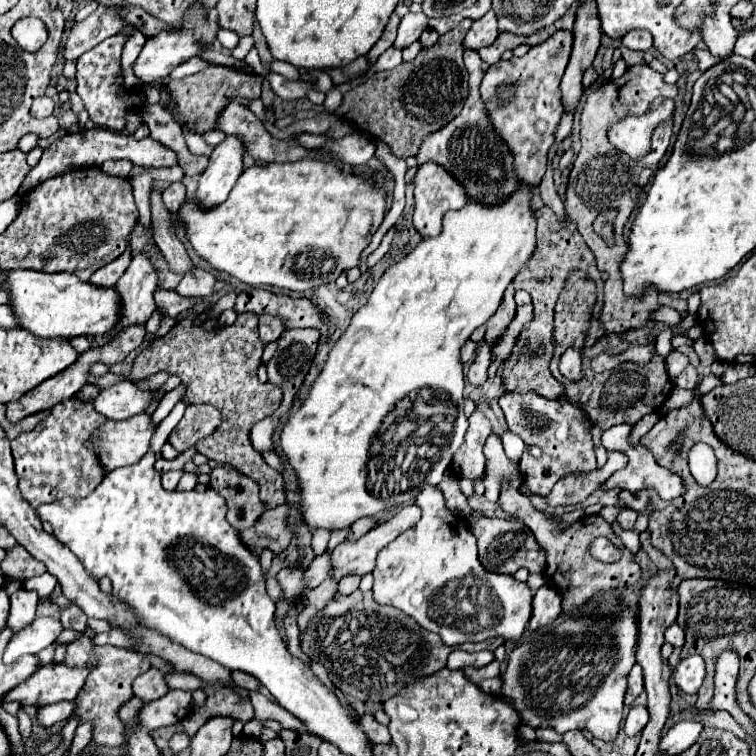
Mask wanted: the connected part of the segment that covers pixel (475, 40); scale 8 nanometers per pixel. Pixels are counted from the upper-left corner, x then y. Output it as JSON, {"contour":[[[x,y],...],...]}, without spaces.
{"contour":[[[489,10],[483,18],[475,20],[471,30],[467,32],[463,44],[465,48],[471,48],[471,50],[479,50],[483,46],[491,46],[499,36],[499,30],[497,30],[497,18],[495,18],[495,10]]]}

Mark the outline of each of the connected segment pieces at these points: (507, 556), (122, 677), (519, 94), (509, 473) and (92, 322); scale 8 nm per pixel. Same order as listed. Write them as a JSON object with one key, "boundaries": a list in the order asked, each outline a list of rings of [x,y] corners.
{"boundaries":[[[[469,518],[469,528],[477,536],[479,558],[487,570],[499,574],[515,574],[519,568],[527,568],[531,574],[539,574],[545,568],[545,552],[537,544],[533,532],[519,520],[503,520],[503,518],[471,520]]],[[[83,634],[79,640],[71,642],[67,646],[63,664],[67,664],[69,668],[89,668],[89,676],[87,676],[83,688],[79,690],[79,694],[75,698],[73,714],[67,720],[47,728],[47,732],[57,734],[57,732],[61,732],[61,728],[69,720],[77,718],[79,722],[93,724],[91,744],[95,744],[95,746],[121,746],[123,744],[123,738],[121,738],[123,722],[117,718],[117,710],[125,700],[129,700],[133,696],[131,684],[139,674],[149,670],[149,660],[141,652],[135,652],[135,650],[125,650],[125,648],[117,648],[111,644],[95,646],[95,644],[91,644],[89,636]]],[[[557,30],[543,44],[533,46],[523,58],[513,56],[511,60],[499,60],[493,64],[479,88],[495,134],[513,154],[515,174],[531,186],[541,182],[547,168],[547,152],[555,144],[555,132],[563,108],[559,82],[569,62],[571,48],[573,32]]],[[[491,434],[487,438],[483,454],[487,458],[485,474],[483,474],[485,498],[489,502],[497,502],[503,484],[509,484],[515,488],[521,486],[521,474],[519,474],[519,468],[507,460],[499,434]]],[[[11,270],[7,288],[11,292],[11,306],[17,312],[21,326],[41,338],[107,334],[115,330],[123,312],[123,302],[117,294],[117,288],[81,282],[75,274],[69,272],[47,274],[37,270]]]]}

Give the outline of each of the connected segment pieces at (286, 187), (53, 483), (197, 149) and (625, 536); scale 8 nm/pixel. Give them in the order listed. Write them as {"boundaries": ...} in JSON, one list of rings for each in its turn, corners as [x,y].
{"boundaries":[[[[299,160],[285,164],[255,164],[247,168],[229,198],[213,208],[203,208],[197,200],[185,200],[177,220],[185,228],[193,250],[215,270],[227,272],[251,286],[277,286],[305,292],[333,282],[341,270],[359,264],[361,252],[385,218],[385,190],[369,184],[361,176],[341,176],[331,162]]],[[[85,384],[73,398],[55,404],[51,408],[51,414],[31,432],[23,432],[15,440],[11,440],[19,490],[33,508],[39,508],[41,504],[51,504],[65,496],[85,498],[105,478],[99,456],[89,446],[89,438],[93,438],[99,426],[107,422],[107,418],[93,408],[99,392],[99,386]]],[[[181,124],[181,130],[183,130],[183,138],[185,138],[185,142],[187,142],[187,146],[189,146],[189,150],[193,154],[207,154],[207,156],[211,154],[213,146],[209,146],[207,142],[203,142],[203,138],[197,132],[191,132],[187,128],[187,124]]],[[[615,524],[613,528],[615,528],[615,532],[619,534],[619,538],[621,538],[621,542],[625,544],[625,548],[629,548],[633,554],[637,554],[637,552],[641,550],[641,540],[639,540],[639,534],[637,534],[637,532],[633,532],[633,530],[623,530],[619,524]]]]}

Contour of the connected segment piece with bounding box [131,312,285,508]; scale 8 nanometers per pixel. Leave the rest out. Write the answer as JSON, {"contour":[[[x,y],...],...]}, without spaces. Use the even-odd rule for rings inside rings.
{"contour":[[[195,312],[187,314],[165,336],[143,346],[133,360],[131,376],[133,380],[141,380],[143,376],[167,370],[169,374],[181,376],[181,382],[187,384],[185,400],[189,404],[213,404],[221,412],[223,422],[213,436],[197,442],[197,450],[211,460],[233,464],[259,484],[261,500],[267,502],[269,508],[279,506],[285,502],[283,476],[267,466],[267,462],[261,462],[261,454],[253,448],[249,436],[251,428],[259,420],[271,416],[283,400],[281,388],[275,388],[269,382],[263,384],[257,378],[257,368],[265,350],[257,332],[257,314],[239,314],[235,324],[211,332],[205,332],[201,326],[193,326],[193,318]]]}

